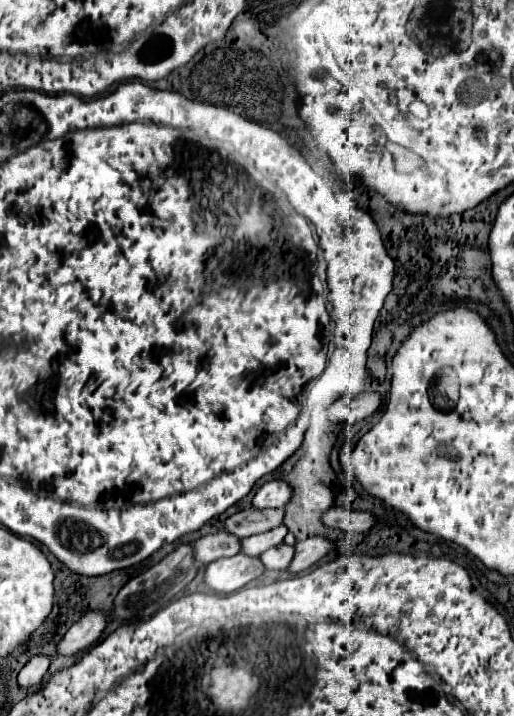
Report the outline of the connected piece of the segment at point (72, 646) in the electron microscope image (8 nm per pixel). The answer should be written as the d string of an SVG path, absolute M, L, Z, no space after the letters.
M87 612L79 622L75 622L61 642L55 646L57 658L71 658L83 650L87 650L105 630L107 616L103 612Z

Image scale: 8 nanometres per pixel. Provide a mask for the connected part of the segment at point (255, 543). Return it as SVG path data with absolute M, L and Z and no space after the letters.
M281 524L281 526L273 528L273 530L267 530L267 532L249 536L249 538L243 538L241 540L241 554L251 556L251 558L257 558L267 548L273 548L273 546L281 544L283 538L285 538L285 534L287 534L287 528Z

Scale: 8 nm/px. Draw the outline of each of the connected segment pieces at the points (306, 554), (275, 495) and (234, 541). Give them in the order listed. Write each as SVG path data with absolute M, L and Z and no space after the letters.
M311 536L303 542L297 542L295 544L295 556L293 556L287 572L303 572L331 550L333 550L333 544L321 536Z
M283 480L265 482L253 496L255 508L283 508L291 498L291 488Z
M225 532L207 534L193 542L195 562L199 562L201 566L207 566L225 556L235 556L237 552L239 552L239 538L227 536Z

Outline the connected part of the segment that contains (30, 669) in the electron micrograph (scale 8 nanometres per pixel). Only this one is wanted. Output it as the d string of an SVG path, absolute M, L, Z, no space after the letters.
M33 656L33 658L23 666L23 670L21 670L19 676L17 676L19 688L27 688L27 690L31 690L31 692L35 692L37 688L41 688L43 676L47 674L49 664L51 664L49 656Z

